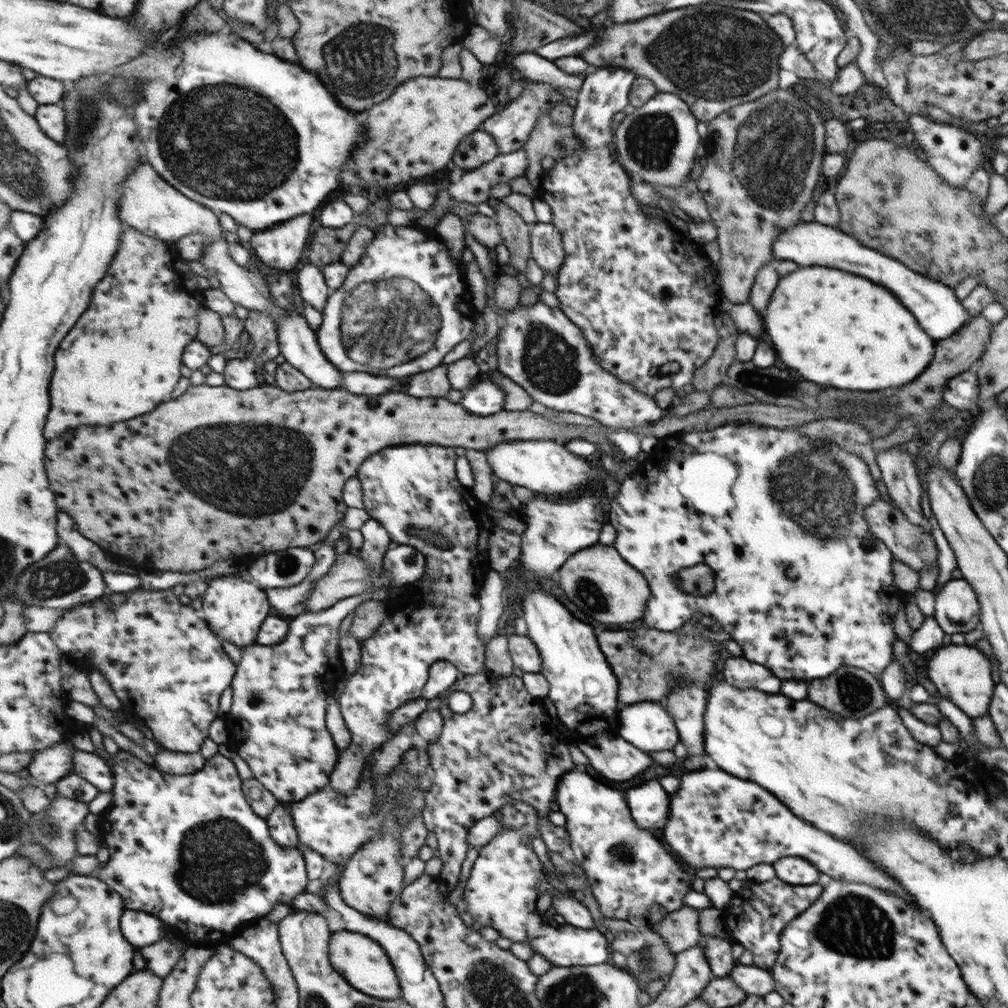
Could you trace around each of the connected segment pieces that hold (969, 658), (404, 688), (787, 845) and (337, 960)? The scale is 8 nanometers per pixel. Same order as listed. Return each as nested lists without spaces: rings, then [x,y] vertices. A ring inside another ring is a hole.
[[[965,646],[965,654],[933,654],[926,664],[927,678],[943,698],[952,702],[969,718],[985,715],[993,695],[989,662],[973,646]]]
[[[400,443],[397,446],[391,446],[384,448],[381,452],[370,456],[365,463],[359,469],[358,477],[361,479],[362,487],[364,490],[364,506],[367,509],[367,512],[371,515],[371,519],[378,520],[384,527],[389,531],[391,538],[396,543],[408,544],[409,546],[418,548],[425,556],[427,557],[428,563],[426,568],[426,573],[424,578],[430,582],[430,591],[428,595],[423,595],[421,590],[414,587],[407,587],[403,590],[393,590],[390,597],[390,617],[383,621],[381,627],[378,628],[377,636],[367,640],[361,645],[361,660],[360,665],[357,670],[345,677],[346,687],[343,691],[343,694],[340,694],[337,702],[339,703],[340,712],[342,713],[346,728],[350,731],[351,734],[351,743],[349,746],[341,753],[341,758],[339,759],[337,768],[332,772],[332,779],[330,780],[330,785],[336,791],[343,793],[344,795],[349,794],[355,787],[359,786],[361,782],[361,772],[365,769],[365,762],[368,760],[368,757],[374,752],[382,747],[390,739],[390,732],[388,727],[388,722],[385,720],[387,714],[392,714],[401,708],[405,703],[415,700],[422,696],[424,688],[426,688],[427,681],[430,679],[430,668],[434,666],[439,660],[450,660],[455,666],[460,670],[462,676],[467,675],[476,675],[477,673],[485,673],[484,662],[486,661],[486,646],[487,643],[481,641],[481,637],[477,634],[477,628],[480,625],[480,615],[482,614],[481,603],[479,602],[479,586],[485,578],[485,568],[479,566],[487,560],[487,556],[490,556],[489,552],[489,538],[493,535],[493,530],[496,529],[496,525],[493,524],[491,516],[489,516],[488,506],[485,506],[485,510],[479,510],[477,508],[477,498],[474,493],[474,489],[464,484],[461,484],[461,481],[458,479],[458,474],[456,473],[456,460],[457,454],[455,454],[455,447],[444,447],[443,445],[423,445],[423,444],[402,444]],[[411,528],[419,528],[424,530],[424,532],[438,532],[439,534],[445,536],[450,542],[450,547],[440,548],[425,540],[419,536],[413,535],[413,532],[409,532]]]
[[[699,770],[699,772],[685,774],[685,776],[681,776],[679,790],[671,796],[669,811],[667,822],[657,832],[657,836],[664,839],[671,854],[675,855],[675,859],[681,860],[683,864],[687,864],[695,870],[731,868],[734,871],[746,871],[761,863],[771,865],[775,863],[775,860],[783,857],[799,857],[811,862],[811,865],[815,866],[819,873],[825,874],[831,879],[866,884],[889,892],[893,896],[899,897],[901,901],[905,901],[905,904],[918,908],[913,902],[913,898],[909,896],[910,894],[891,876],[887,876],[887,872],[883,872],[881,866],[863,858],[853,846],[843,844],[839,840],[833,840],[829,834],[823,834],[817,828],[813,828],[811,824],[793,816],[777,798],[773,798],[767,790],[757,786],[754,781],[747,782],[747,780],[735,778],[723,770]]]
[[[345,927],[335,931],[330,940],[330,959],[343,977],[361,992],[380,999],[402,997],[401,981],[385,949],[369,936],[360,932],[348,931]]]

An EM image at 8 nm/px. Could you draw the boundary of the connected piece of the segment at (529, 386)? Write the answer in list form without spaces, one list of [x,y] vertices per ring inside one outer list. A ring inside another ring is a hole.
[[[537,301],[531,306],[523,307],[519,303],[513,311],[499,309],[499,312],[503,325],[497,336],[498,368],[513,382],[523,386],[537,403],[555,411],[595,419],[615,431],[651,426],[662,418],[665,411],[659,409],[653,398],[595,364],[594,352],[583,333],[559,307]]]

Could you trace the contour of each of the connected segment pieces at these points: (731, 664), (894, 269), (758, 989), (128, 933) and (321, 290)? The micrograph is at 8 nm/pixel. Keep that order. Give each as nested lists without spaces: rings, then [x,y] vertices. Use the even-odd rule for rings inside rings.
[[[725,654],[721,672],[722,680],[735,688],[759,688],[761,692],[771,694],[777,694],[781,688],[781,680],[777,680],[778,677],[769,672],[767,667],[755,664],[755,661],[749,661],[742,655],[735,657]]]
[[[815,221],[799,222],[796,226],[784,230],[772,244],[776,261],[793,260],[801,266],[813,266],[813,264],[827,264],[827,268],[843,268],[845,272],[859,272],[859,276],[867,276],[867,280],[879,280],[879,284],[887,284],[911,312],[915,312],[915,318],[919,324],[923,324],[923,330],[935,341],[950,337],[969,322],[971,317],[961,306],[960,301],[953,294],[953,288],[931,280],[921,273],[913,272],[898,260],[893,260],[875,249],[867,248],[854,237],[841,232],[838,228],[819,224]]]
[[[736,963],[727,975],[747,995],[763,996],[773,991],[773,980],[768,970],[757,968],[755,965],[742,965]]]
[[[127,909],[122,918],[123,934],[137,948],[151,946],[168,936],[164,921],[157,916]]]
[[[305,262],[295,280],[303,301],[323,313],[333,293],[333,289],[327,284],[323,269]]]

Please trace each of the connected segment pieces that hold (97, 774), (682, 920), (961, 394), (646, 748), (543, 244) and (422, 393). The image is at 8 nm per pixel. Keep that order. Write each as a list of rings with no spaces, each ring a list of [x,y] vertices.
[[[75,748],[74,768],[73,774],[78,774],[85,780],[92,782],[100,791],[109,792],[114,789],[116,781],[114,771],[111,772],[105,758],[99,757],[96,753]]]
[[[679,908],[665,917],[660,926],[653,928],[668,946],[673,954],[697,945],[703,940],[698,929],[698,910],[693,908]]]
[[[961,372],[949,379],[943,388],[943,401],[958,411],[978,410],[978,394],[976,376],[972,372]]]
[[[639,702],[618,708],[617,735],[643,752],[671,750],[677,742],[677,726],[663,706]]]
[[[536,223],[531,231],[532,258],[544,273],[559,274],[567,254],[560,228],[555,223]]]
[[[439,366],[434,370],[411,375],[405,385],[405,392],[414,398],[446,398],[451,393],[448,366]]]

